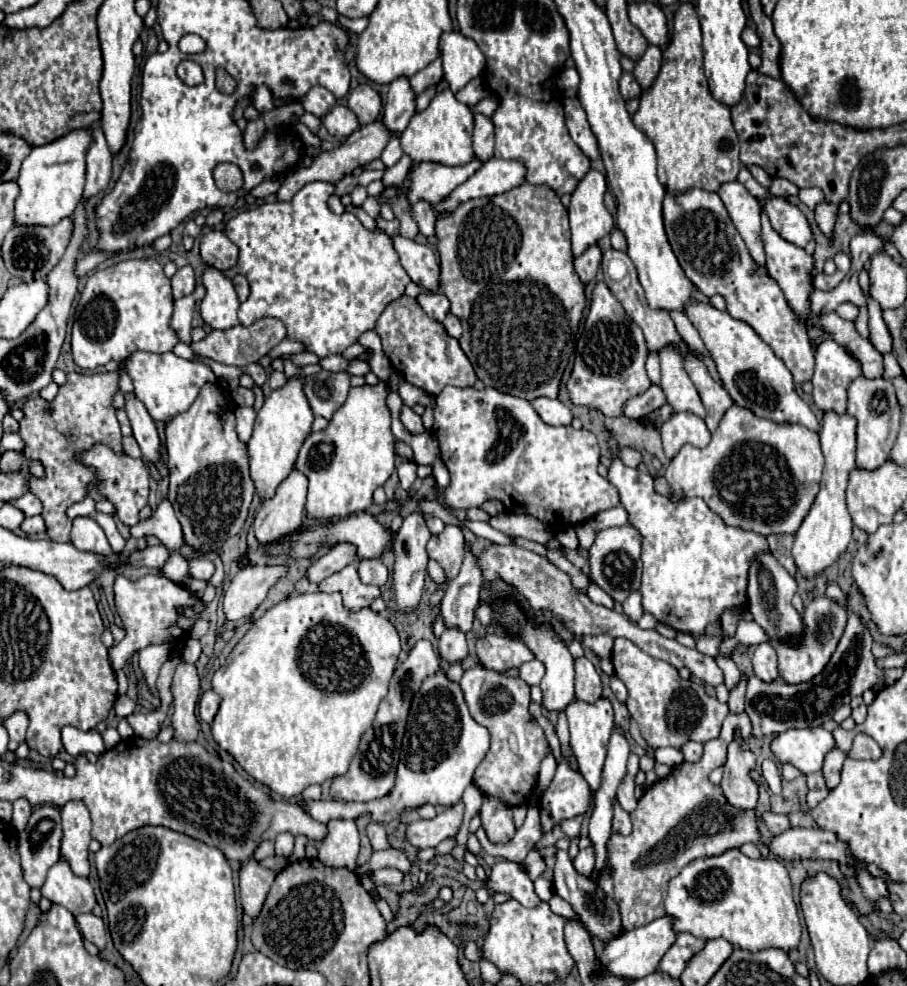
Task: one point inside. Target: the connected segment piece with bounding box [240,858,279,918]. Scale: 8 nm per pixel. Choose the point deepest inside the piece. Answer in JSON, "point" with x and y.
{"point":[255,880]}

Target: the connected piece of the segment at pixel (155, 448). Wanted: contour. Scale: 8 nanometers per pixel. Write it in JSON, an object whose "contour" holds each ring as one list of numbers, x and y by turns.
{"contour":[[126,392,124,394,126,400,126,414,130,418,132,430,134,430,134,438,142,450,144,460,148,462,156,462,160,456,160,438,154,426,154,420,148,416,148,410,144,408,144,404,136,398,134,392]]}

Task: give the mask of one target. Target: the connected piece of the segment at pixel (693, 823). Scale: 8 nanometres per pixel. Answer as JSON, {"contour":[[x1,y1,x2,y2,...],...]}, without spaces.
{"contour":[[728,716,720,736,704,742,704,754,698,762,684,760,670,772,670,776,658,780,652,788,646,788,638,800,638,808,630,814,634,824,632,834,610,838,608,850,614,872,602,876,598,886,616,900,624,930,638,928,666,914,664,896,668,892,668,882,688,862,704,856,718,856,730,848,740,848,746,842,760,846,763,858,770,854,770,848,762,842,758,830,760,818,756,812,740,812,740,808,732,808,732,804,724,800,720,786,712,784,708,778,716,766,726,762,728,742,733,738,732,728]]}

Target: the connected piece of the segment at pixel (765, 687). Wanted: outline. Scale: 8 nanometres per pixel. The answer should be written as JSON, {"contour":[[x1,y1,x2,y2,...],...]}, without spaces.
{"contour":[[850,614,848,626,838,642,836,652,826,664,820,676,814,676,804,684,784,684,782,680,762,682,754,674,748,680,746,690,746,714,754,724,756,736,770,736,784,732,786,728,806,728,806,726,822,726,832,720,832,714,850,702,850,698,860,696,866,688,876,684,882,678,882,672,876,668,876,658,872,654,874,636,870,628,862,622,860,616]]}

